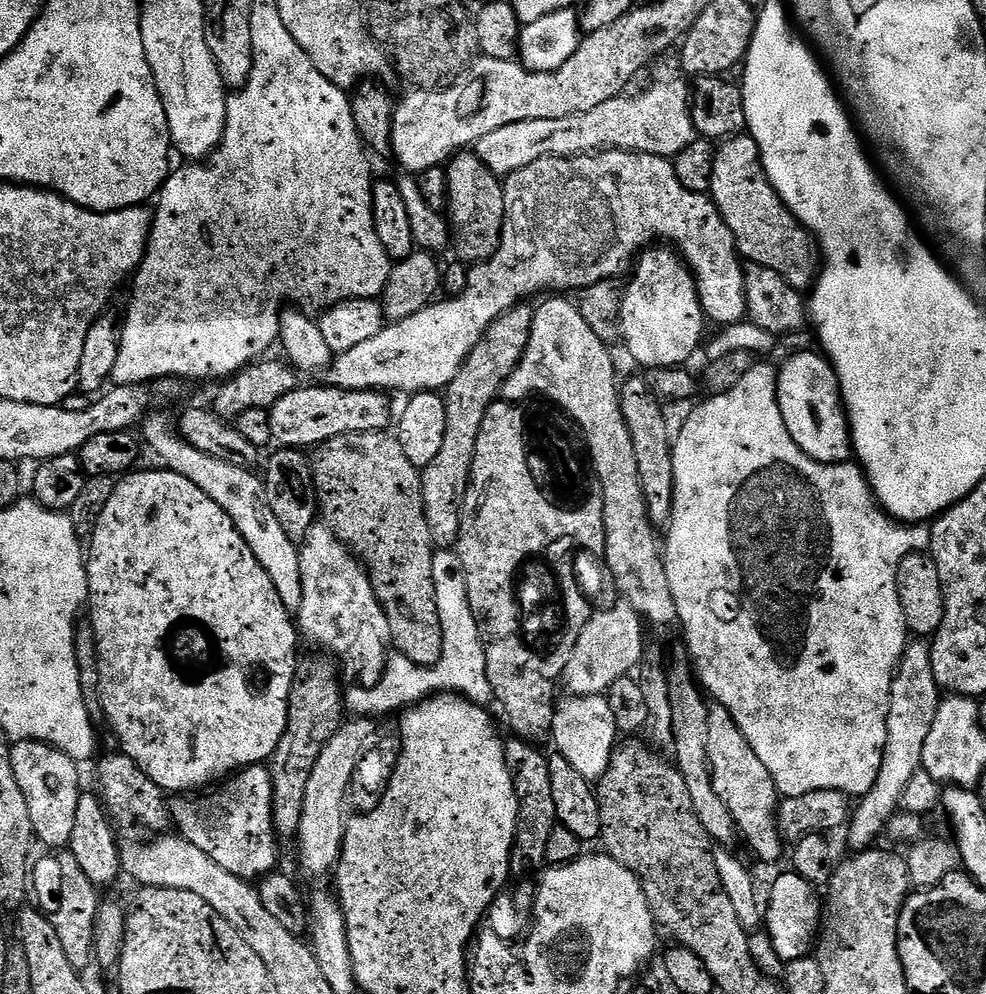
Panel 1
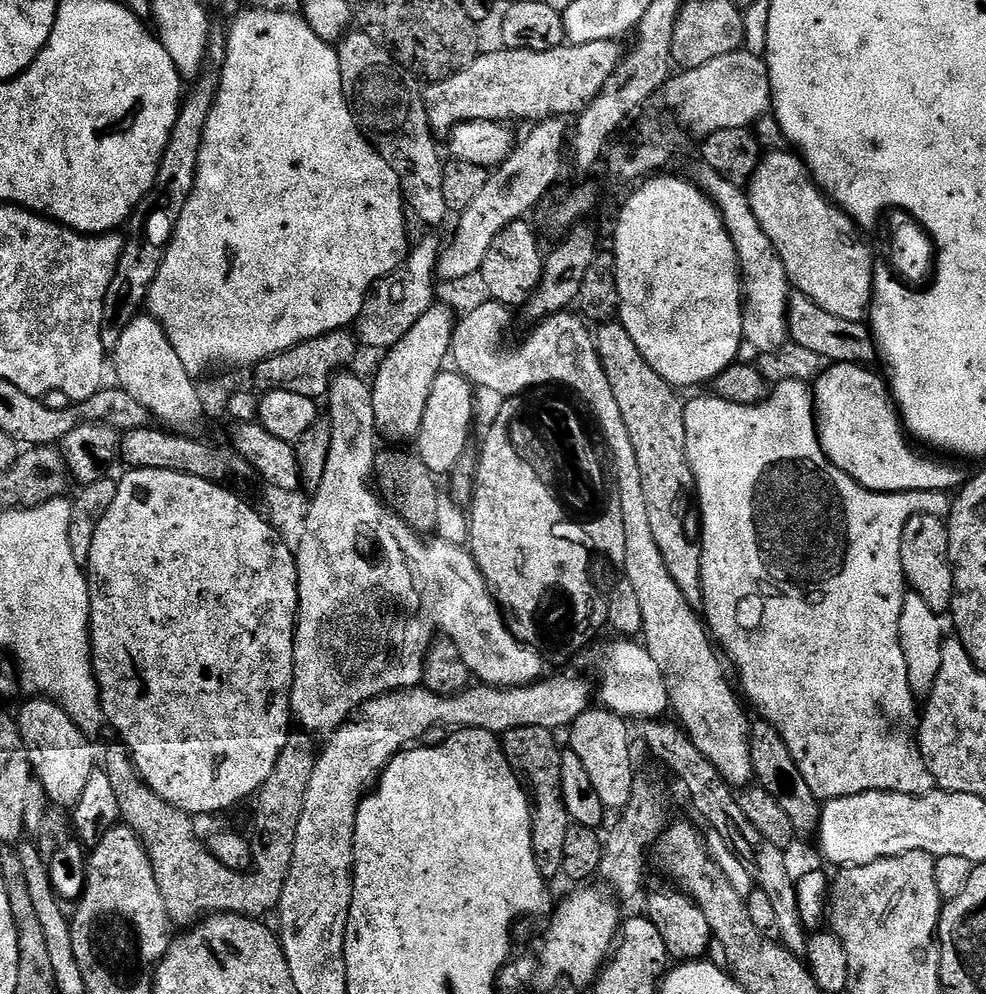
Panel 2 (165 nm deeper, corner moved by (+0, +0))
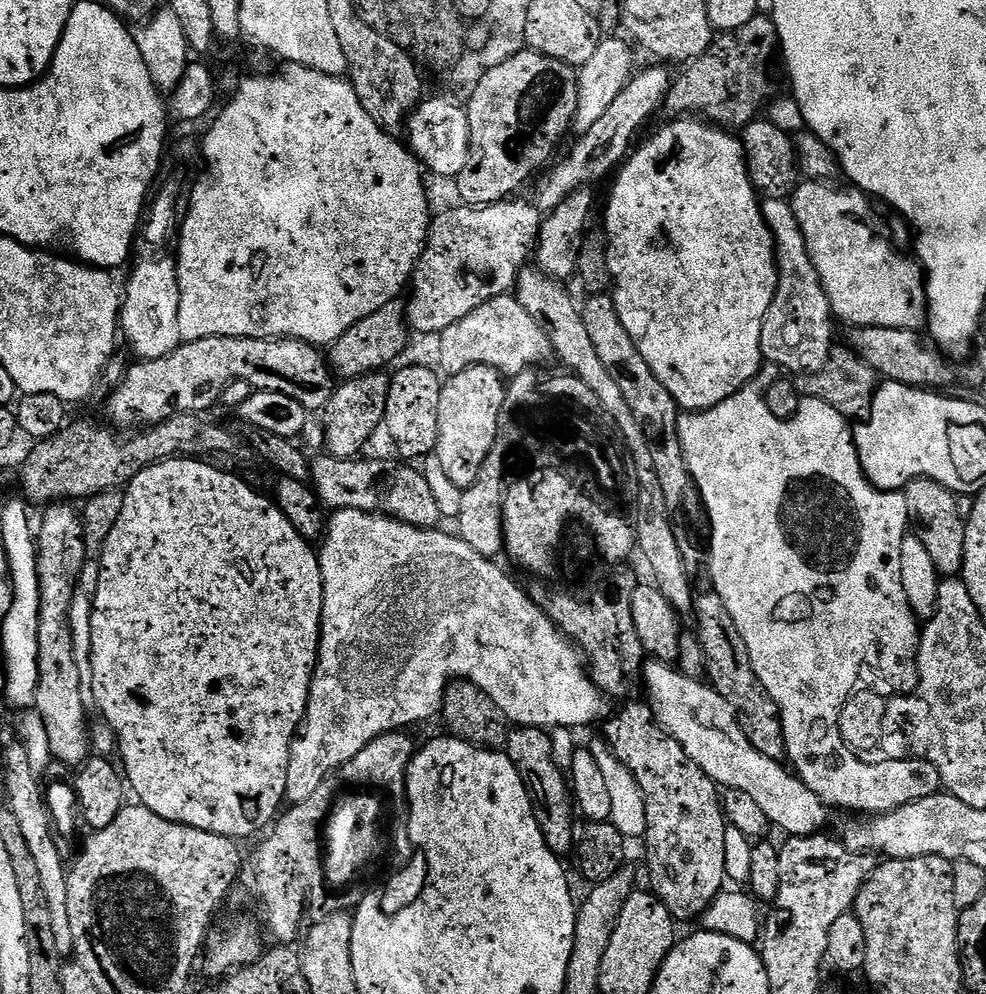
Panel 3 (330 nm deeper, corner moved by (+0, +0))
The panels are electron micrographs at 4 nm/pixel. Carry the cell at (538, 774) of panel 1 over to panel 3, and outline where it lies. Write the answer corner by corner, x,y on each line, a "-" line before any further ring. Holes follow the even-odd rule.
517,725
513,727
509,733
507,742
504,747
511,762
514,763
515,769
518,770
519,776
527,786
529,795
533,798
532,809
535,812
535,817
538,820
539,829
542,830
543,838
546,840
552,853
561,858
567,857
567,853
576,844
576,830
572,828
572,812
574,816
574,800
571,795
569,781
557,764
554,762
553,742
551,735
542,728
522,727

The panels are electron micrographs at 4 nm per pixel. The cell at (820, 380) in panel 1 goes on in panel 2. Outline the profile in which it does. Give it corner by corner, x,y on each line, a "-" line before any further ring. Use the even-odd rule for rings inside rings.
829,363
816,377
816,433
826,458
871,492
948,494
959,489
966,480
962,469
911,448
913,445
892,402
885,377
875,376
872,370
863,364

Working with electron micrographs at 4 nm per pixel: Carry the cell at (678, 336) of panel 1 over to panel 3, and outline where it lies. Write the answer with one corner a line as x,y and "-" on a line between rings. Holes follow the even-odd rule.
672,118
669,121
669,124
662,125
640,149
637,147
615,173
616,181
612,184
608,209
604,212
604,228
608,231
606,251
612,275
610,295
616,303
618,318
622,318
622,326
626,326
626,334
634,338
638,354
642,354
642,358
646,358
646,366
654,370
654,378
658,378
658,382
662,382
662,386
670,390
681,409
702,412
747,387
761,366
764,366
762,326
774,302
774,294
780,288
780,272
776,269
776,238
764,217
761,197
748,177
744,150
739,139
731,131
696,118

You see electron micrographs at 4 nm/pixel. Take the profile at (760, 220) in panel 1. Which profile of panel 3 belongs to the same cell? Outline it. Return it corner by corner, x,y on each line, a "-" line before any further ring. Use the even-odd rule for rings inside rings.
805,179
797,183
796,191
790,197
790,203
794,210
794,218
798,218
798,226
806,238
806,246
810,258
814,262
814,270
818,270
818,278
826,290
826,298
832,307
832,315
852,328
865,328
866,326
878,326
879,328
910,328
920,330
925,327
928,315
928,294
926,291
926,273
919,263
911,255
899,256
892,247
893,241
886,235
885,229
880,228
876,221
876,212
872,209
873,201
865,193
859,190
844,188
832,188
831,183
819,180
-
848,211
852,216
860,220
860,228
872,235
869,242
866,237
860,236
856,240
856,248
860,253
848,260

